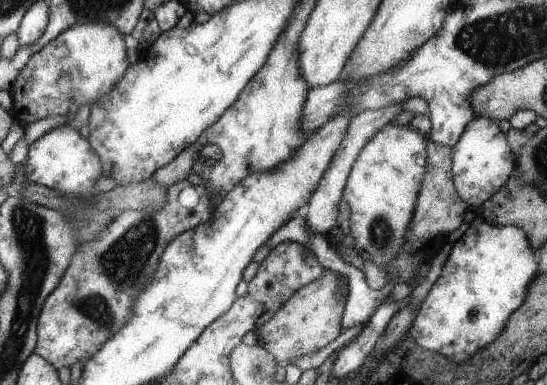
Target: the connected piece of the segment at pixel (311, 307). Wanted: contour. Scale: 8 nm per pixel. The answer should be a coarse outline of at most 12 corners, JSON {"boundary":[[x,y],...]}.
{"boundary":[[326,269],[259,330],[281,367],[343,332],[347,278]]}

